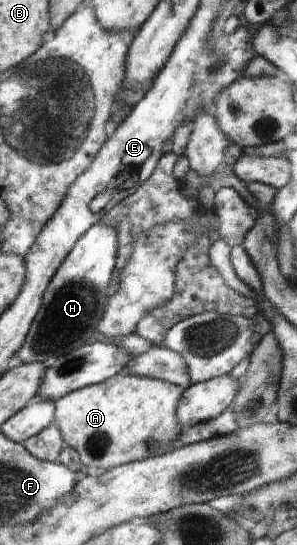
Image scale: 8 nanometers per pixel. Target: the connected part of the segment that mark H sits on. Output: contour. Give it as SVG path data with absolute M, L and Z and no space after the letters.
M99 222L77 242L49 285L44 304L25 338L25 344L17 353L24 364L49 365L58 357L66 356L70 351L74 352L76 347L84 345L82 341L88 341L92 331L96 331L96 325L104 319L112 289L110 284L117 269L119 237L113 226Z

